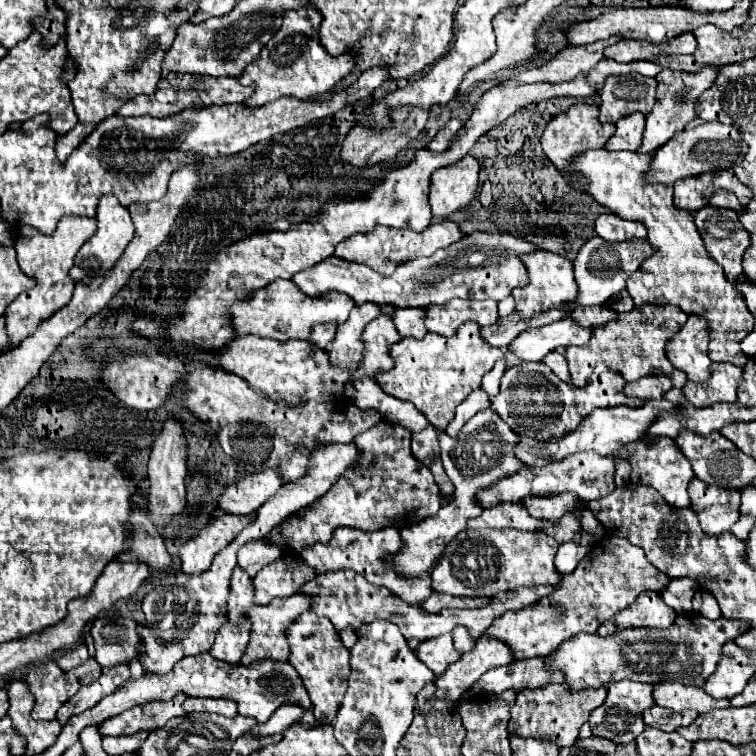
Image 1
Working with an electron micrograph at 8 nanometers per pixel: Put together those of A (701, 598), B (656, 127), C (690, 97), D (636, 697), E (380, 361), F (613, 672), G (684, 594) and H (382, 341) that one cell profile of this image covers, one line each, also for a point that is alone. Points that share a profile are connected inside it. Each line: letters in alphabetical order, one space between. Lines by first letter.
A
B C
D
E H
F
G

